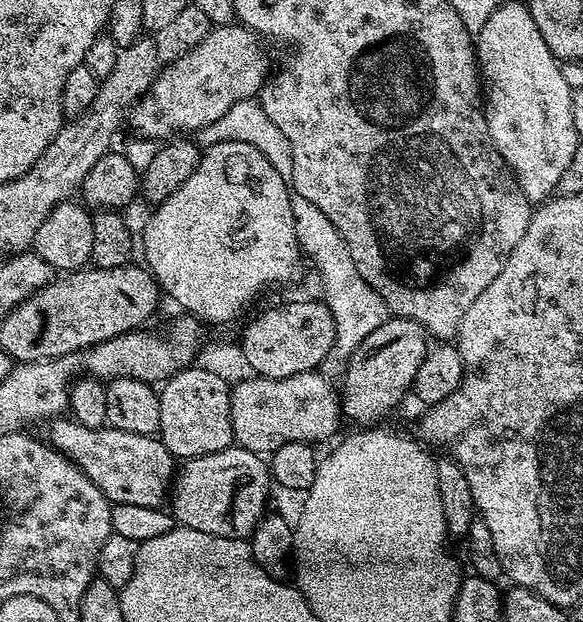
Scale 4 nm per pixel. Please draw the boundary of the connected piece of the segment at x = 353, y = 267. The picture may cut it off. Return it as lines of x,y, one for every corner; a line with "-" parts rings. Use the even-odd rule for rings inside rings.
292,193
289,208
293,208
293,232
299,249
305,255
306,261
308,258
315,265
315,270
319,273
319,282
323,285
321,300
333,316
334,349
338,352
340,350
343,356
350,356
357,344
361,344
361,340
369,336
369,332
381,328
381,324
387,321
387,306
381,300
381,296
377,296
377,292
373,292
373,288
365,284
361,272
357,272
357,264
353,264
353,256
349,256
345,240
341,240
337,228
333,228
333,224
321,212
321,208
309,204
309,200
296,193

